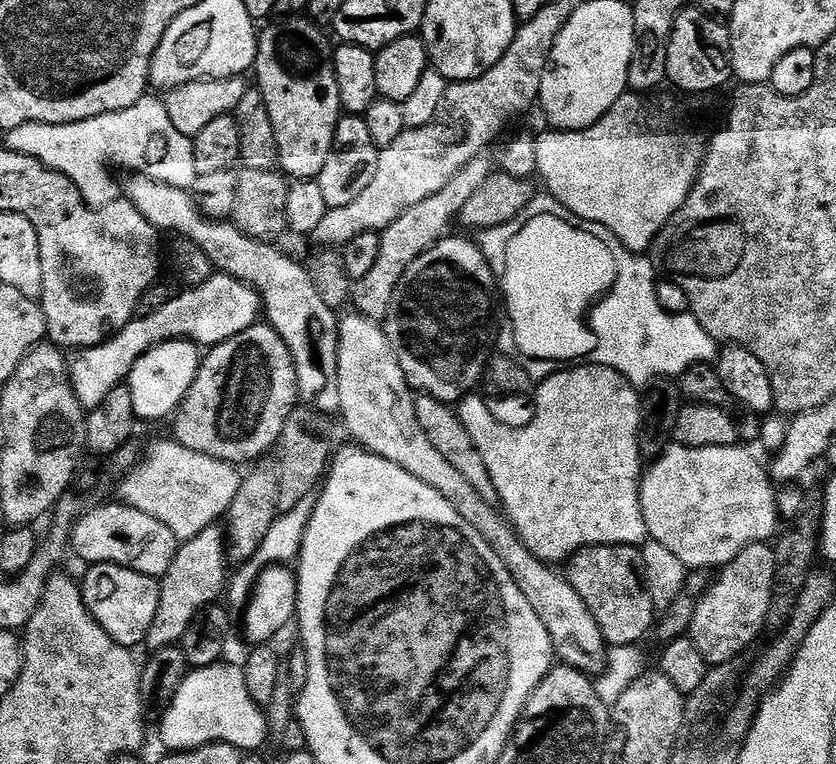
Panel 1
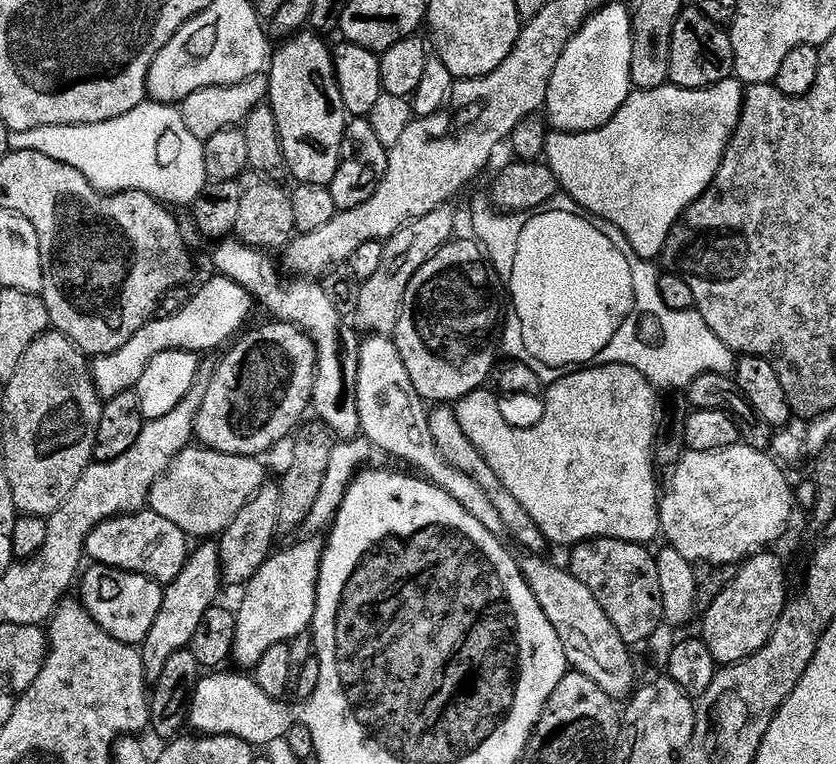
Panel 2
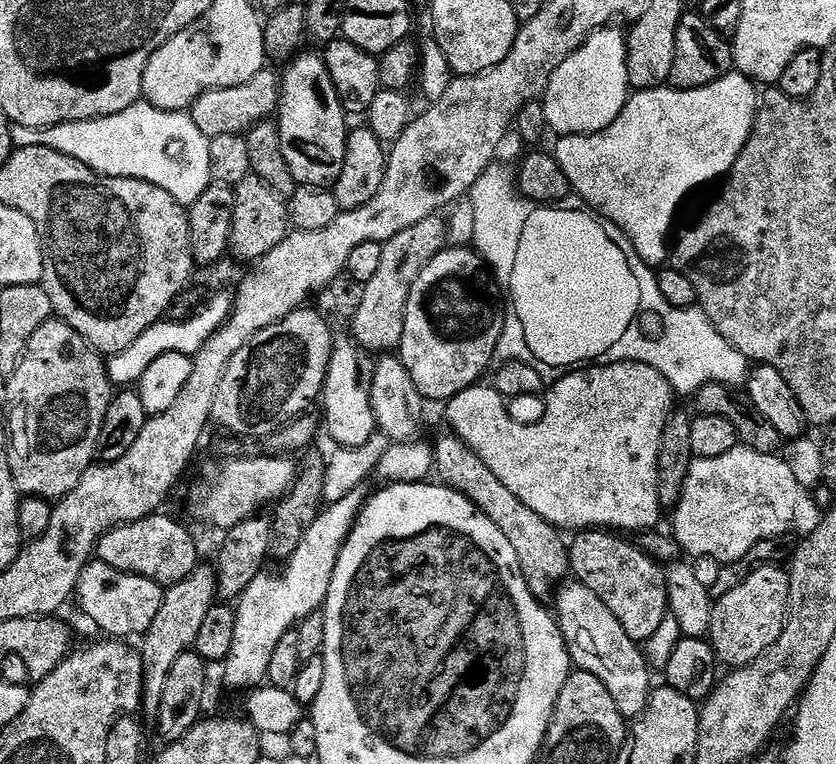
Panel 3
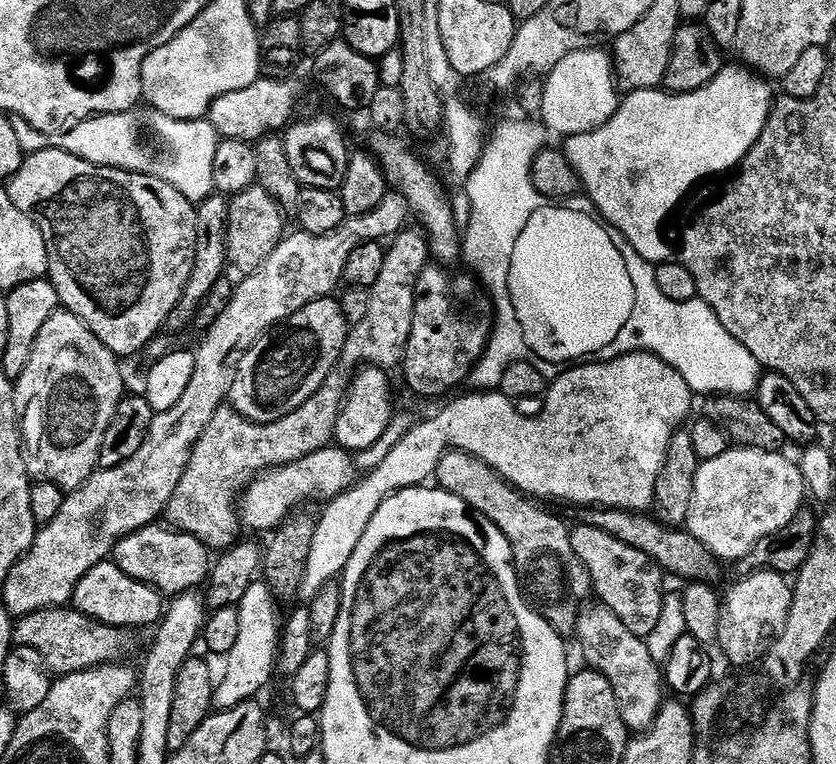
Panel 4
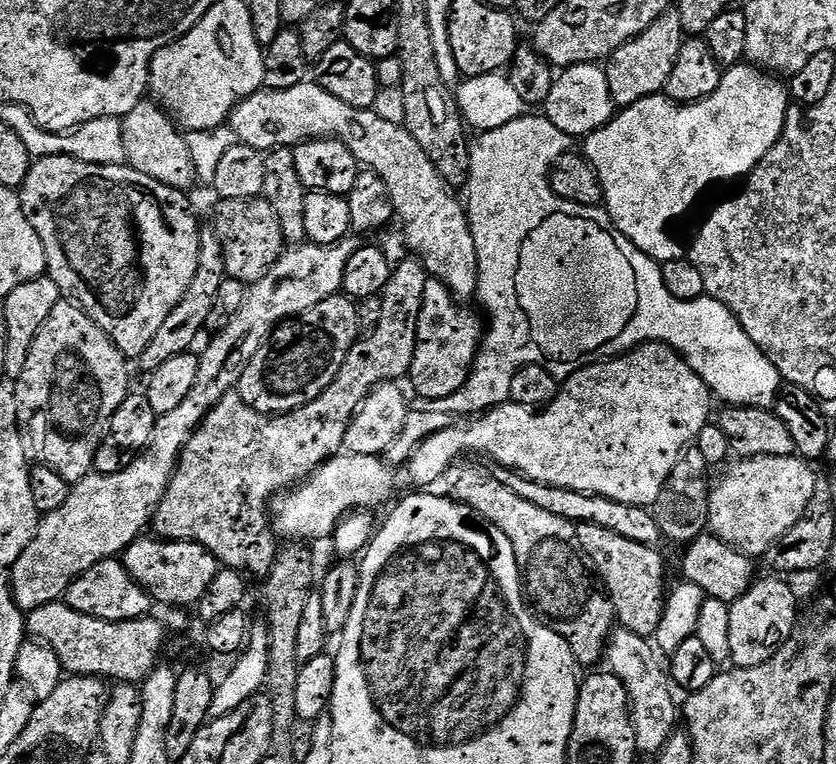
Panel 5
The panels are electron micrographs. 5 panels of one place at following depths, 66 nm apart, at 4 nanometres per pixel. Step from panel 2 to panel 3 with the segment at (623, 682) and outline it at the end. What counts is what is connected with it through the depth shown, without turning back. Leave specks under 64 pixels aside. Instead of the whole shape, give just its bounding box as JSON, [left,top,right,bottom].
[555,582,654,718]

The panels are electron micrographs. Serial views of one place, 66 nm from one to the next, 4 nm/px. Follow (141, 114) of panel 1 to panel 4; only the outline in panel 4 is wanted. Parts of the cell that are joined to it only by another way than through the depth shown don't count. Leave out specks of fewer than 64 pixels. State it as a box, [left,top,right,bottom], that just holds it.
[51,112,222,202]

